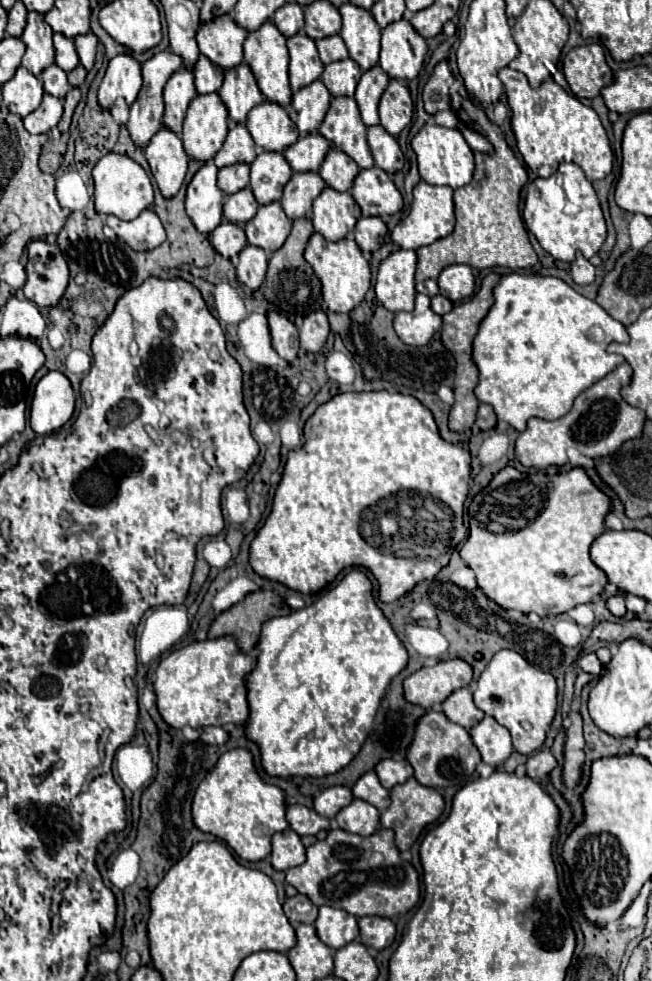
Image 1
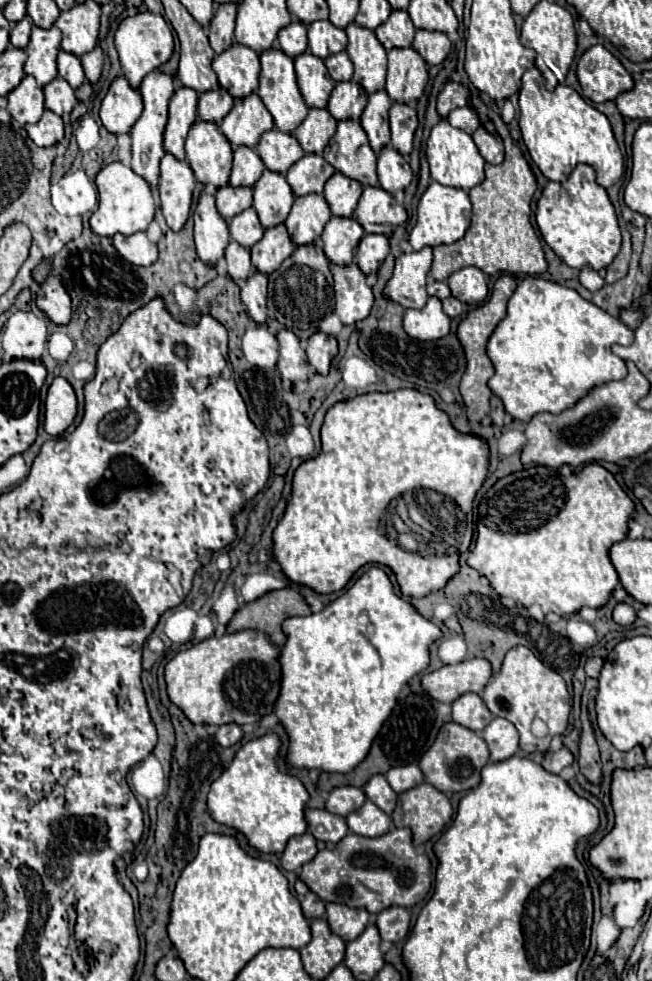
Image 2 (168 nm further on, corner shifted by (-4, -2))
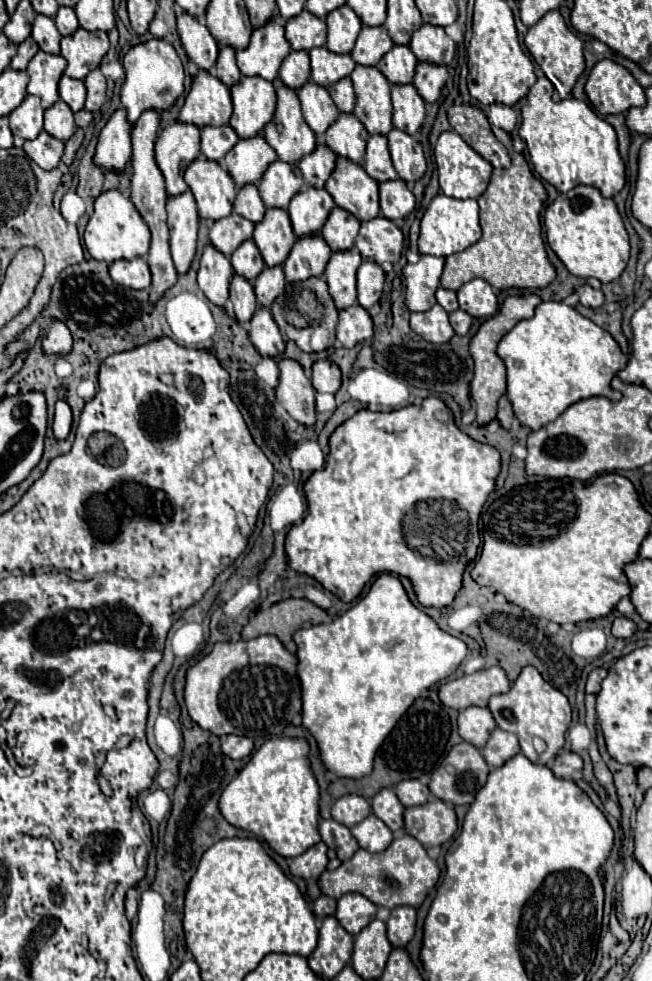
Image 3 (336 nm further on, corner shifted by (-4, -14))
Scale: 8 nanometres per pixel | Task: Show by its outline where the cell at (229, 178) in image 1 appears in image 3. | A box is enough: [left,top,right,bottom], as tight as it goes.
[209,214,255,256]

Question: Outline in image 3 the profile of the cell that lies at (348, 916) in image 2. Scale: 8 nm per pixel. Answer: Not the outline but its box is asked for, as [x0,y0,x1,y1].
[335,892,377,934]

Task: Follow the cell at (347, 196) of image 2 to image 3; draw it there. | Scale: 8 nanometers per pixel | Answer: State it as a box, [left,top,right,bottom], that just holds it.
[321,206,357,252]

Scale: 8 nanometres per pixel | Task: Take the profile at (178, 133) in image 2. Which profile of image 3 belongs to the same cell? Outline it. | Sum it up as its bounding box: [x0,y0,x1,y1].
[155,122,199,196]

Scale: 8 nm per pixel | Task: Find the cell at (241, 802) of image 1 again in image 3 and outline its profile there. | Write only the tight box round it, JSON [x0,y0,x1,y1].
[219,738,321,856]

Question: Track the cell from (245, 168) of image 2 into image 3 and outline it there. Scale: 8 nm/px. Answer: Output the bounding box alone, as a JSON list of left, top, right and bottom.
[233,184,265,224]

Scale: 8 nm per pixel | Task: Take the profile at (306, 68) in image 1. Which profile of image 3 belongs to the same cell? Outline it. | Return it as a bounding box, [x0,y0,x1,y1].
[297,82,339,136]

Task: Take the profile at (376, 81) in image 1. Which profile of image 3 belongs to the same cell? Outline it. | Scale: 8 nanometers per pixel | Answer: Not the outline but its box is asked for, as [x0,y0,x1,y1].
[363,136,397,184]

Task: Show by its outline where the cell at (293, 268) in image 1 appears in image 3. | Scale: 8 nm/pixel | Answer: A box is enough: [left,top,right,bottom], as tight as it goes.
[271,278,337,352]

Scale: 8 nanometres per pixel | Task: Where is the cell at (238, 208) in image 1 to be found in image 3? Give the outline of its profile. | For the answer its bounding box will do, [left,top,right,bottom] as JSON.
[229,240,265,282]

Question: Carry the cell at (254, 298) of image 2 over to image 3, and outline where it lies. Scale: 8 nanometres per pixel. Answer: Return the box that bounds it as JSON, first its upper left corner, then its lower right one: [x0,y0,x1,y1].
[247,308,285,358]

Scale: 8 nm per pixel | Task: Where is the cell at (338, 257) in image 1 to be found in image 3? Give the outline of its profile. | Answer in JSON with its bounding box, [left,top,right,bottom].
[337,304,373,348]

